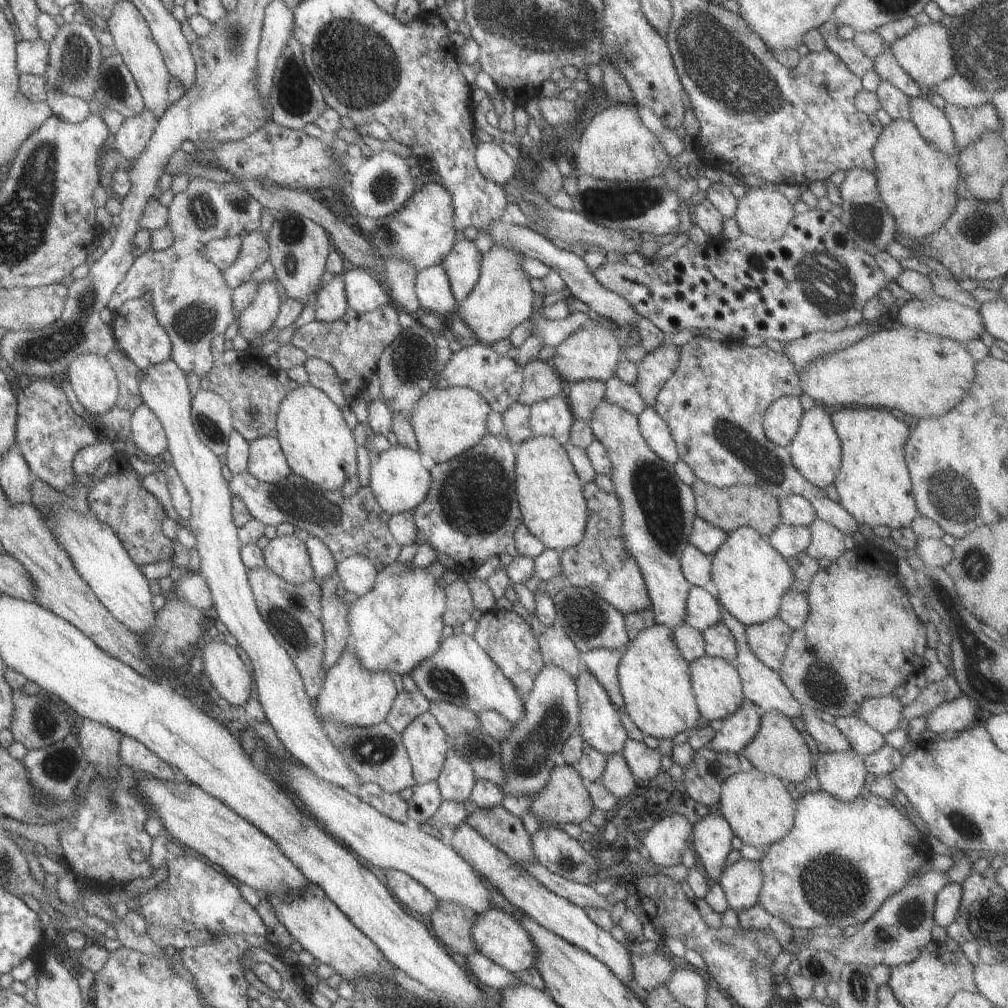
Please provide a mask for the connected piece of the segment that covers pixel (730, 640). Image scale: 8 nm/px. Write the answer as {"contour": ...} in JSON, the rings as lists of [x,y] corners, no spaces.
{"contour":[[[721,620],[702,631],[704,654],[731,662],[736,655],[736,642],[732,632]]]}

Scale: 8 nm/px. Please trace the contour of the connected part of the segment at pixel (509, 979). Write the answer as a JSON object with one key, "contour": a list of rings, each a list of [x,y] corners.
{"contour":[[[477,951],[465,957],[465,964],[481,986],[489,986],[499,991],[511,983],[517,983],[514,973],[506,971]]]}

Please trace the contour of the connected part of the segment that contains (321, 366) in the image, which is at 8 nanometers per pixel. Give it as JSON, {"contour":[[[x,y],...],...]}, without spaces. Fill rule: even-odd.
{"contour":[[[306,357],[302,366],[308,378],[307,384],[322,390],[327,398],[330,398],[331,402],[334,402],[339,408],[344,406],[345,399],[340,387],[340,380],[328,362],[320,358]]]}

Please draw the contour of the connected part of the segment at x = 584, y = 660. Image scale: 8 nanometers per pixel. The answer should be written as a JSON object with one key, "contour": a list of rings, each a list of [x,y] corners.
{"contour":[[[625,646],[618,649],[595,649],[578,652],[578,665],[585,669],[607,691],[611,702],[623,711],[622,696],[616,679],[617,665],[619,664]]]}

